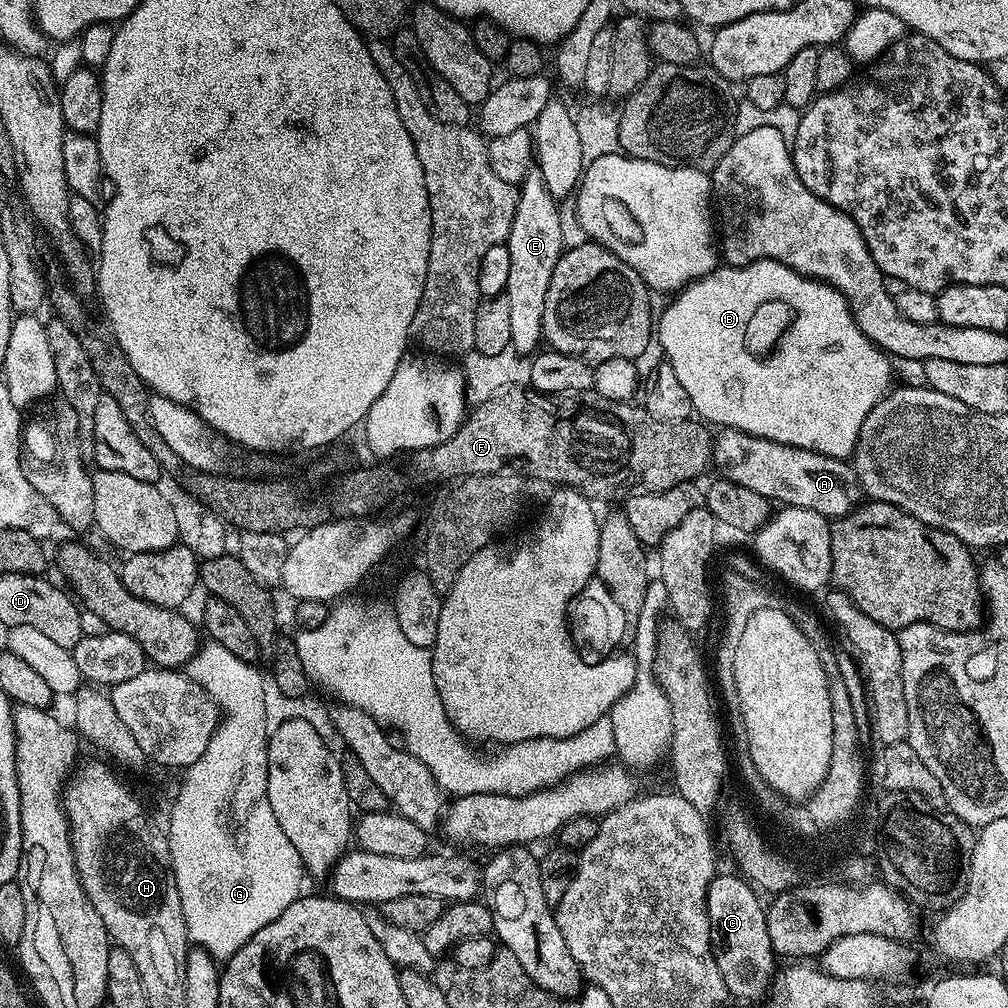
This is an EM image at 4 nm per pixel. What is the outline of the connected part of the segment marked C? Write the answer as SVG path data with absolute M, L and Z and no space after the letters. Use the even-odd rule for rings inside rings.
M717 874L710 882L706 898L714 962L718 962L718 974L722 974L726 982L729 997L736 999L737 996L740 1000L769 995L778 971L778 957L770 942L766 904L756 894L757 889L744 876Z

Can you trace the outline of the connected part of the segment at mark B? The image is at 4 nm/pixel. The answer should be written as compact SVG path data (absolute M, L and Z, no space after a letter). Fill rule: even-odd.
M756 260L753 264L744 264L741 268L717 266L700 280L694 280L681 288L669 300L672 301L669 302L668 309L661 316L659 313L654 336L660 340L664 351L663 359L674 368L674 374L678 376L682 389L689 395L693 413L696 416L700 415L701 421L709 420L704 422L709 425L720 424L716 426L721 429L733 428L791 448L817 452L834 460L847 461L851 457L856 449L858 434L862 430L862 422L866 422L866 414L870 414L872 407L882 397L888 395L893 387L894 371L893 361L872 344L870 338L862 334L862 330L858 330L856 319L848 308L848 300L837 288L831 288L828 284L821 284L818 280L798 274L793 268L787 268L777 260Z

